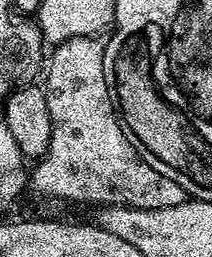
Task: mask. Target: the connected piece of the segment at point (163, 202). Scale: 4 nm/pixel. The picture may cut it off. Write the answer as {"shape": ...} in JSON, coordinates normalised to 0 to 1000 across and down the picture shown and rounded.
{"shape":[[[349,140],[302,167],[250,179],[264,237],[226,237],[255,284],[245,323],[264,339],[330,339],[330,393],[222,393],[241,471],[241,549],[212,603],[184,615],[151,658],[151,735],[274,782],[354,782],[368,798],[599,798],[627,813],[750,813],[830,805],[887,778],[887,755],[849,712],[731,646],[679,634],[670,611],[604,553],[575,479],[557,459],[552,405],[524,366],[500,300],[500,171],[458,140]]]}

